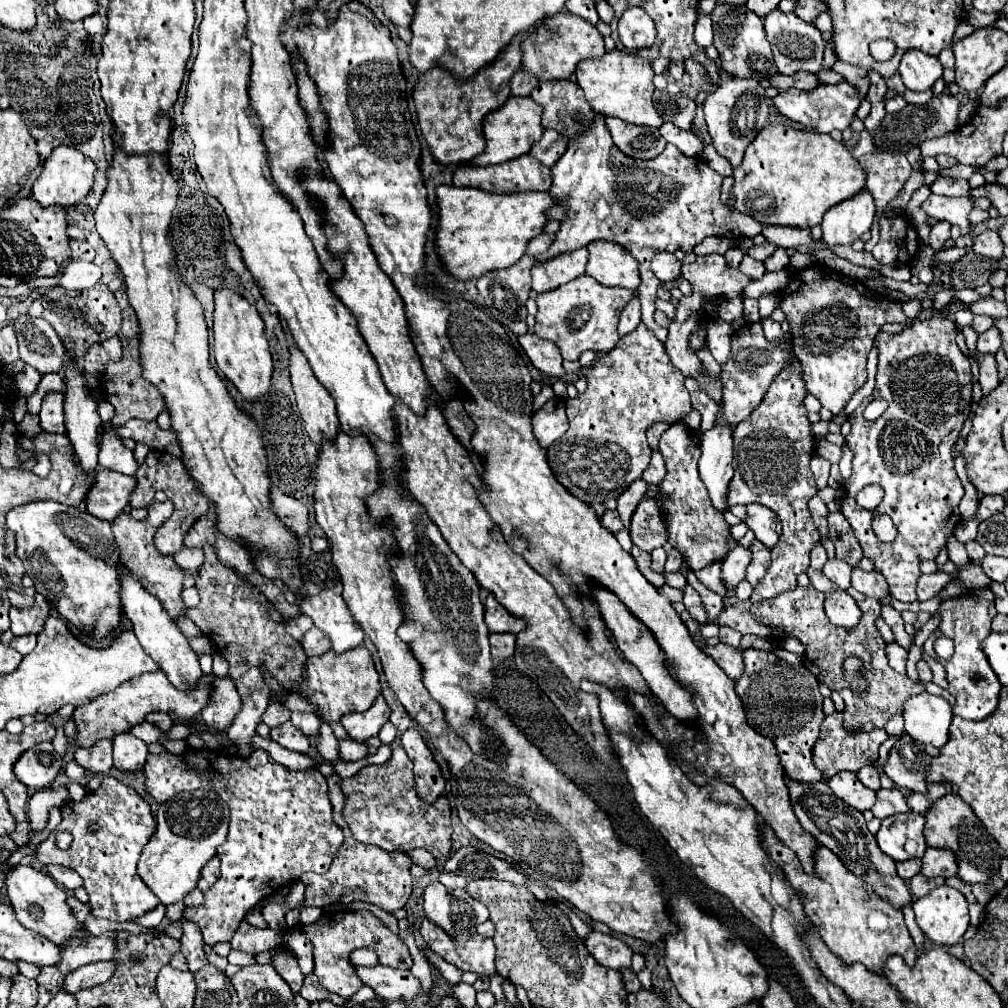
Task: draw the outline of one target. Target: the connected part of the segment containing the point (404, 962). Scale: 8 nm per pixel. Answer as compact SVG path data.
M356 910L356 912L336 912L336 914L322 914L320 920L316 920L314 924L302 926L300 928L314 944L314 974L318 976L318 982L330 990L336 992L344 998L354 996L364 984L362 980L358 980L358 974L354 972L354 964L350 960L350 954L354 950L360 948L370 948L378 954L378 960L384 966L390 968L400 968L400 970L408 970L412 966L412 956L406 948L406 944L388 930L388 926L378 920L376 916L372 916L366 910Z

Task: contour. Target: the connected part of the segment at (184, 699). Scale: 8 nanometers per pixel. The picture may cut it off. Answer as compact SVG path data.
M162 670L136 676L134 680L128 680L126 684L118 686L112 692L106 692L98 698L94 698L90 704L84 704L82 708L76 708L72 718L78 726L76 744L80 746L92 746L100 738L114 738L120 732L126 732L130 726L140 724L148 712L170 712L178 720L190 720L202 712L206 702L210 702L210 696L214 692L214 676L204 674L202 680L190 690L174 688Z

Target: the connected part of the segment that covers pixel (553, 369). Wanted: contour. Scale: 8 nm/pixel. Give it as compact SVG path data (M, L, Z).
M536 334L518 336L518 342L524 348L524 352L528 354L530 362L544 374L558 376L558 378L566 374L566 370L562 366L562 354L558 352L558 346L554 342L542 340Z

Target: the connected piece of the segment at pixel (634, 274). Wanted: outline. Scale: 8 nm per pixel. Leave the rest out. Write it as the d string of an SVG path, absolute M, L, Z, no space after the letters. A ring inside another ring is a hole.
M594 240L588 244L588 266L586 274L604 286L622 286L636 290L640 286L638 262L620 244Z

